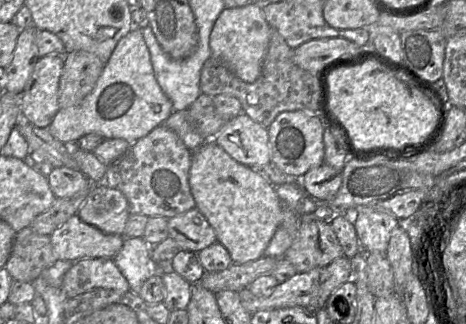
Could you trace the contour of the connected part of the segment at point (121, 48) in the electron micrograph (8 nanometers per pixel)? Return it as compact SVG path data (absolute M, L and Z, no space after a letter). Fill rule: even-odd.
M134 26L118 41L93 91L79 105L60 108L48 130L67 145L75 145L78 139L90 133L134 143L164 124L173 111L171 100L155 77L143 31Z

